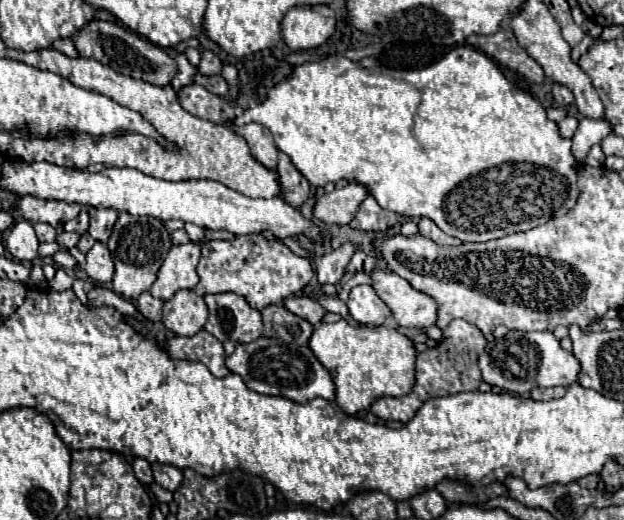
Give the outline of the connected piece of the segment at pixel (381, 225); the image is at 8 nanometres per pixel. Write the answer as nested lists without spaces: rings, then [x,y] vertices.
[[[367,196],[367,198],[361,202],[361,206],[359,206],[359,210],[357,210],[353,222],[349,222],[349,226],[351,226],[353,230],[361,230],[361,232],[385,234],[385,232],[389,232],[389,230],[393,230],[393,228],[397,226],[397,218],[399,218],[399,216],[397,216],[395,212],[383,210],[383,208],[375,202],[373,196]]]

